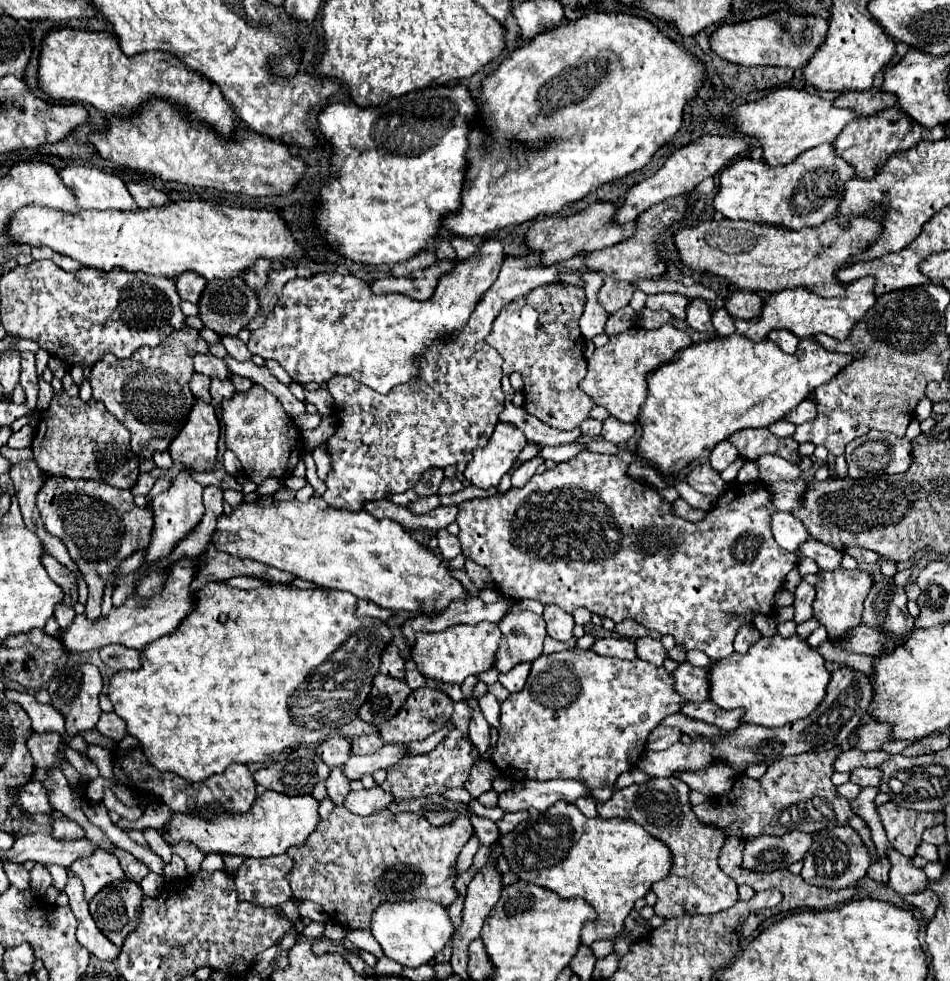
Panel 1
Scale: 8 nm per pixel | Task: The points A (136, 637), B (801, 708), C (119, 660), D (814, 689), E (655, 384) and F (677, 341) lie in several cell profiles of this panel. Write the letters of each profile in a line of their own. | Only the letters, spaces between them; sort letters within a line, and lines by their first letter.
A
B D
C
E
F

